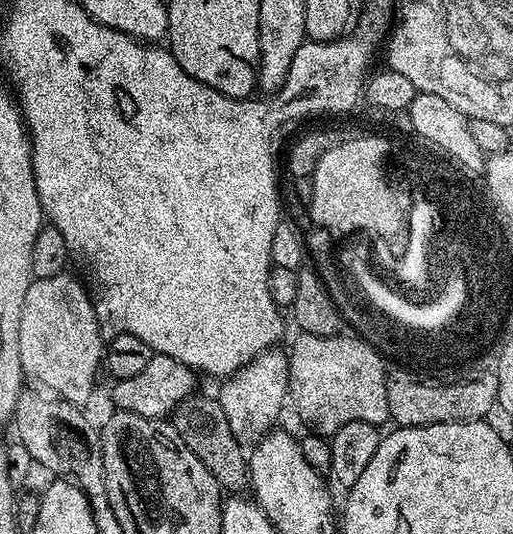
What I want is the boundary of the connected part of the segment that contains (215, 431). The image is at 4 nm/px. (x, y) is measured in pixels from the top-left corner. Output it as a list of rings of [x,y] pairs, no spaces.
[[[195,391],[188,399],[184,399],[174,408],[168,418],[170,424],[176,427],[176,435],[184,439],[188,451],[212,471],[216,483],[230,495],[242,495],[247,492],[250,484],[250,471],[247,458],[244,456],[244,447],[236,441],[232,430],[228,427],[227,416],[218,402],[217,396],[205,397],[202,391]]]

